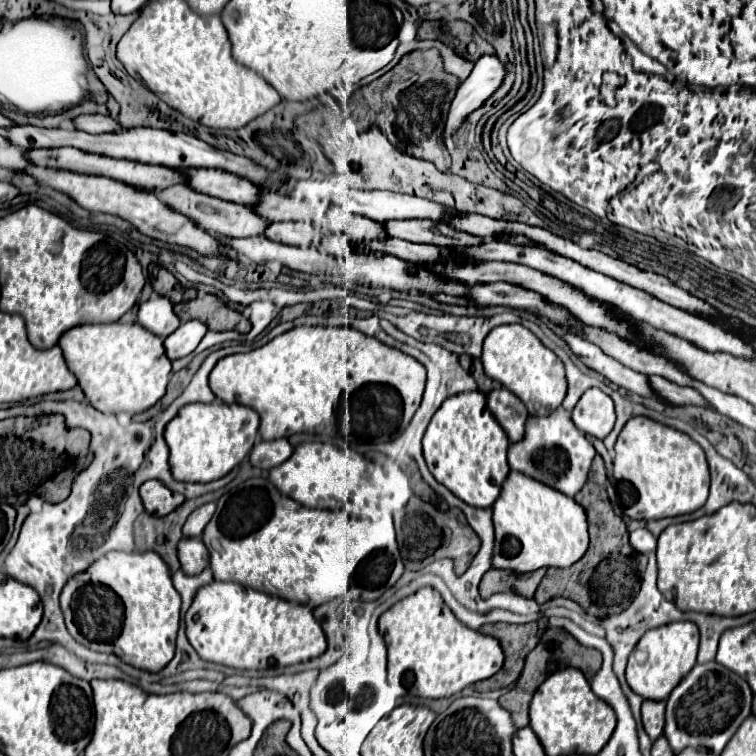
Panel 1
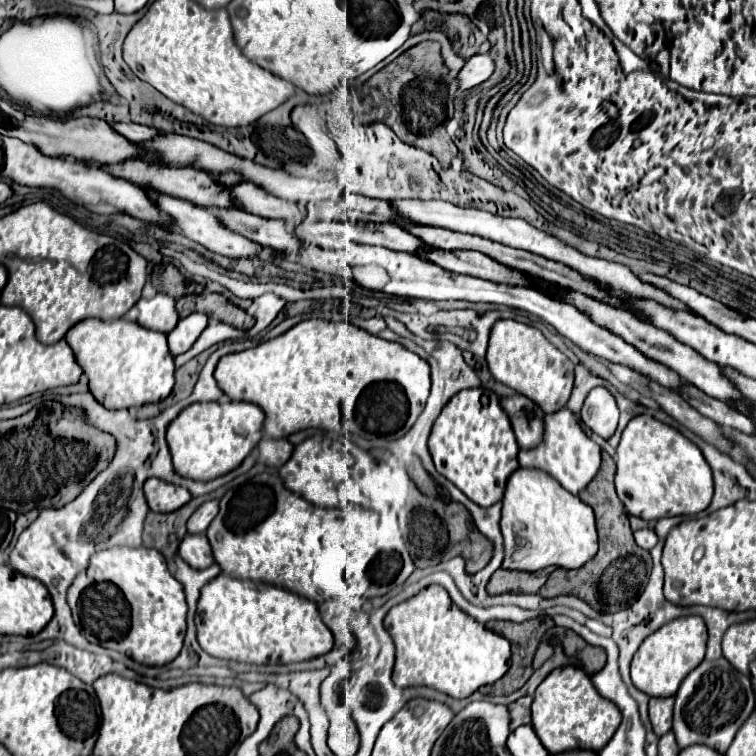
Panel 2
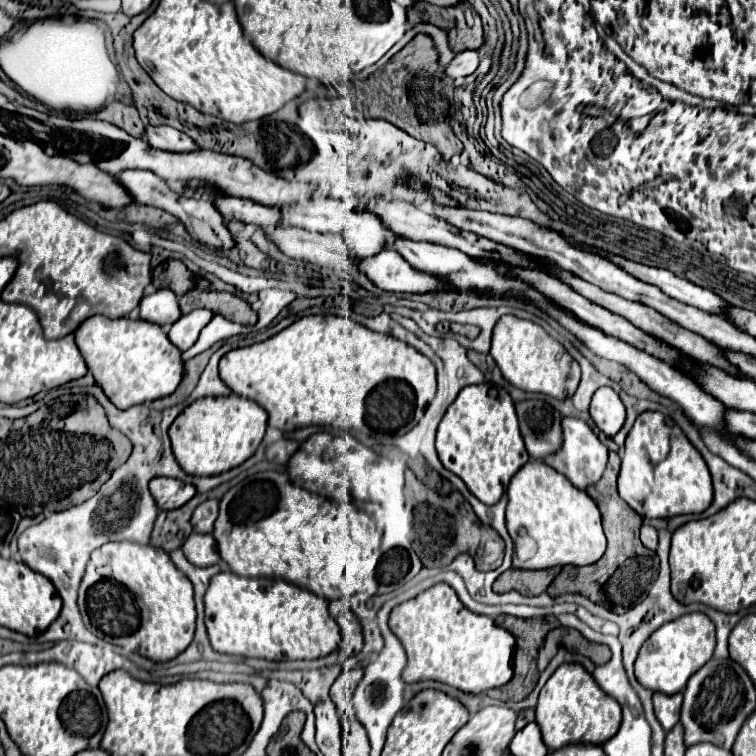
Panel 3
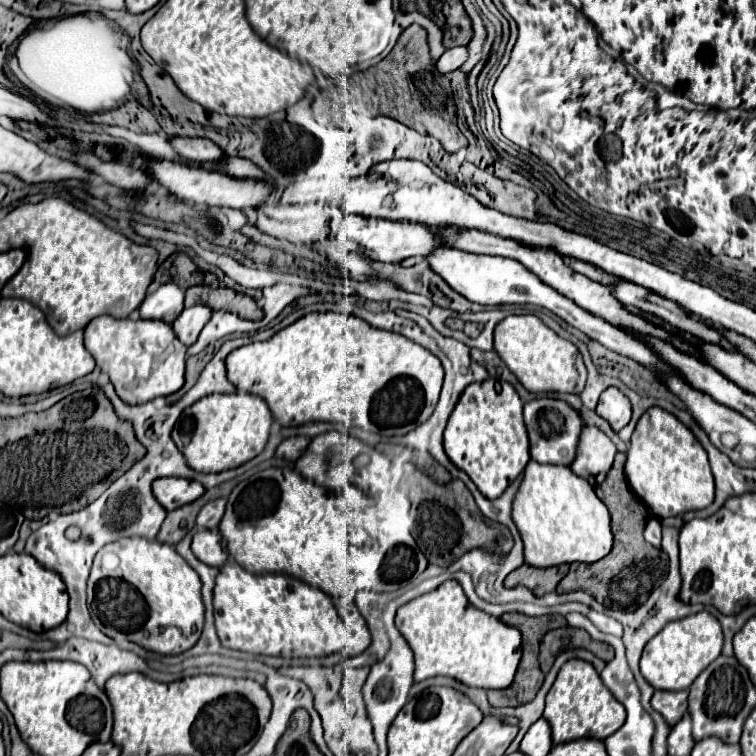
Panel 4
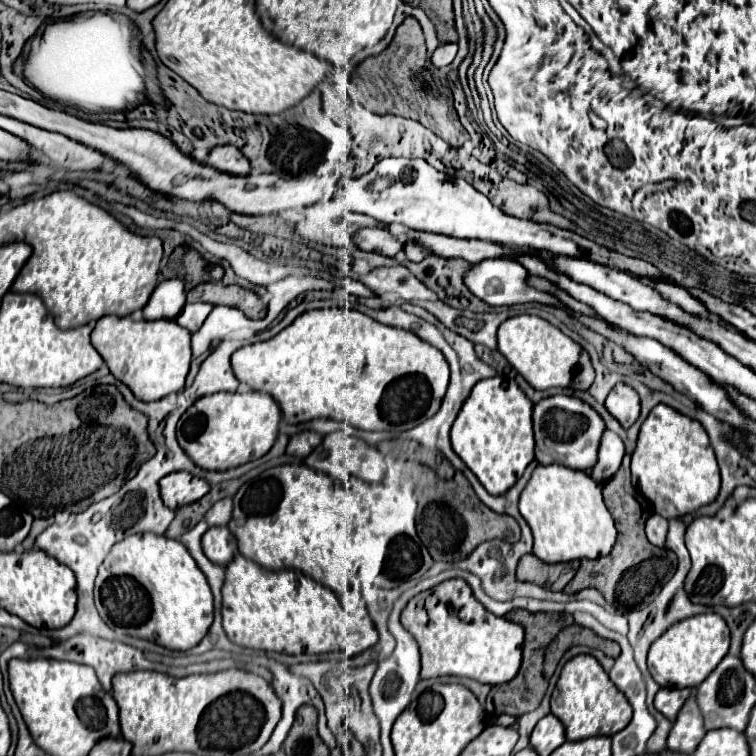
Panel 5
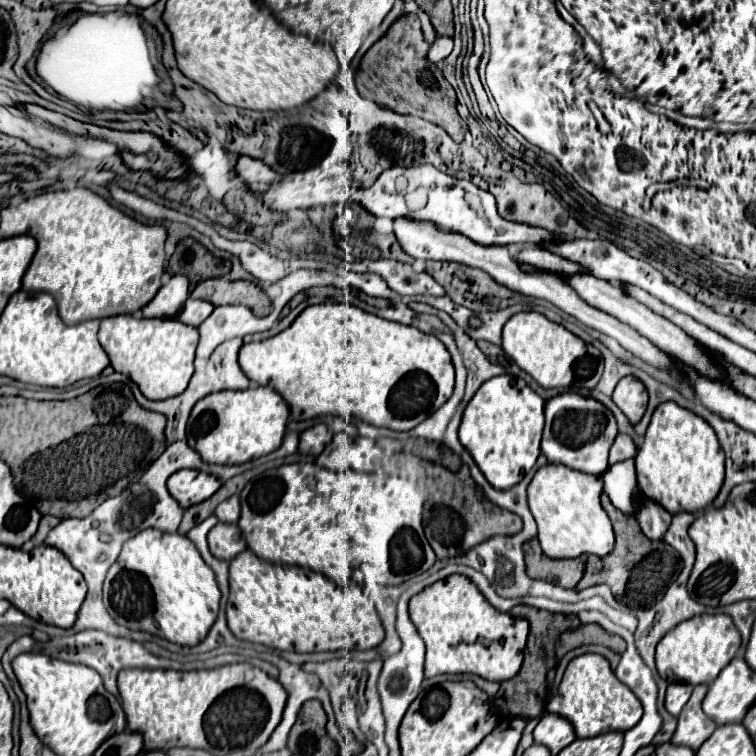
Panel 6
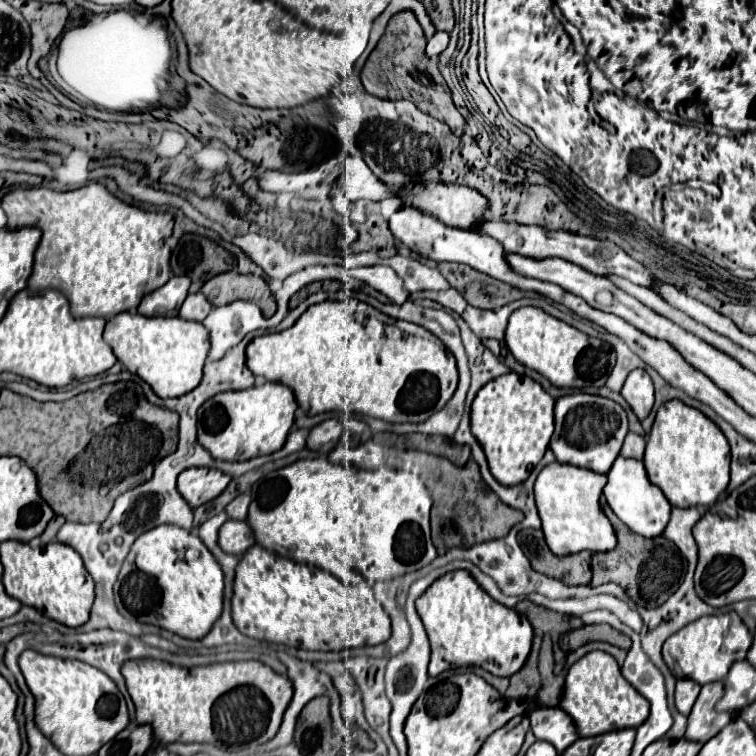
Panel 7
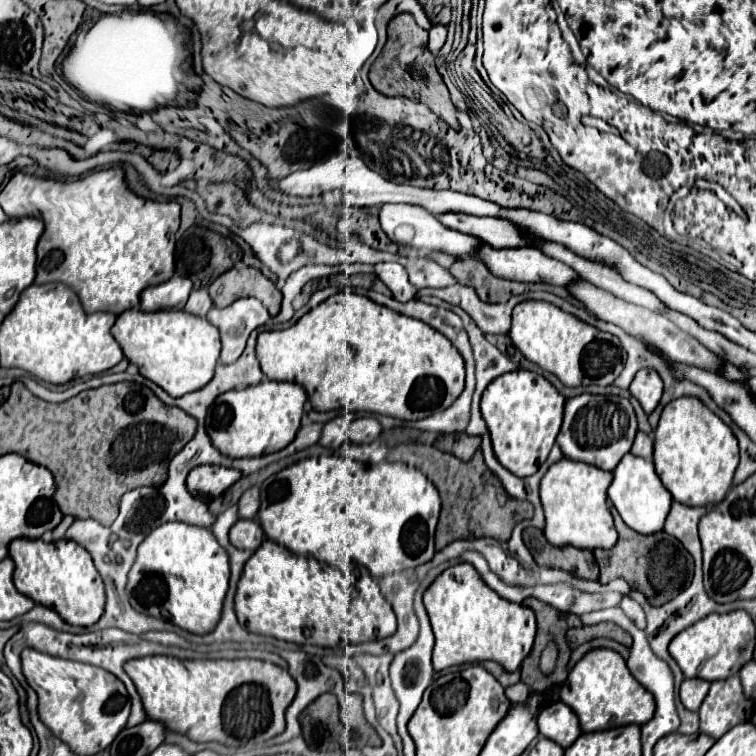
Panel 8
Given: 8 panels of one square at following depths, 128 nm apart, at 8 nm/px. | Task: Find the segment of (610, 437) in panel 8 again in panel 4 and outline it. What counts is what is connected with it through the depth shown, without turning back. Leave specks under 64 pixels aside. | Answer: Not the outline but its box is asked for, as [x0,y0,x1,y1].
[524,398,586,464]

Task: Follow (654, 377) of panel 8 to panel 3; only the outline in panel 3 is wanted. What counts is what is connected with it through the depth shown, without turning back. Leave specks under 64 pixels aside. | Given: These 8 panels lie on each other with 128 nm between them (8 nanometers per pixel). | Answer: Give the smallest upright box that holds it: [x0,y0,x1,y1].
[590,388,626,436]

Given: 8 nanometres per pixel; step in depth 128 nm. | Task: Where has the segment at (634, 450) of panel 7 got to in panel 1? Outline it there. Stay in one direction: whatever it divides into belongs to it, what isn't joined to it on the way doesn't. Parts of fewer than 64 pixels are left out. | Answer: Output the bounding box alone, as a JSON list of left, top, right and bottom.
[508,406,596,496]

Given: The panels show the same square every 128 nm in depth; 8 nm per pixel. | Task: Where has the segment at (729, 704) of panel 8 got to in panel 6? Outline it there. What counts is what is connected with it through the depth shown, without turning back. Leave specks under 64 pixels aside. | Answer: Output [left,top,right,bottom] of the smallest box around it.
[670,684,718,750]

